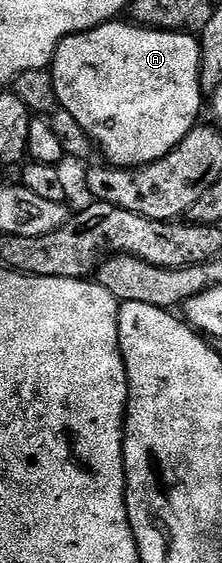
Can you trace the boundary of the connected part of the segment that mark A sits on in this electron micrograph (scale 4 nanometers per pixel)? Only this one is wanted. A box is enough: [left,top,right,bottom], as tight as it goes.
[51,22,203,168]

